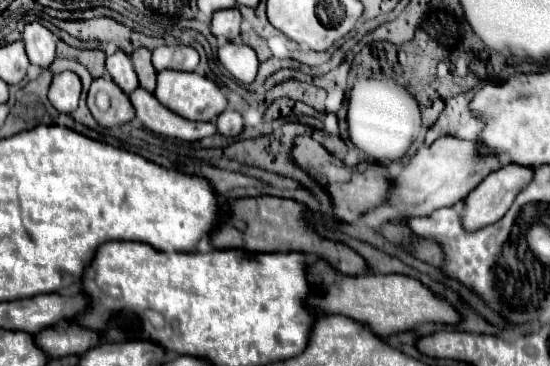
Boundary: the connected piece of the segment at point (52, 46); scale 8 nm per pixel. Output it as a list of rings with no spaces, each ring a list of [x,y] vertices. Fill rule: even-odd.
[[[30,23],[24,29],[22,41],[32,65],[50,67],[50,63],[54,61],[54,51],[56,51],[56,41],[54,41],[52,31],[48,31],[40,23]]]

